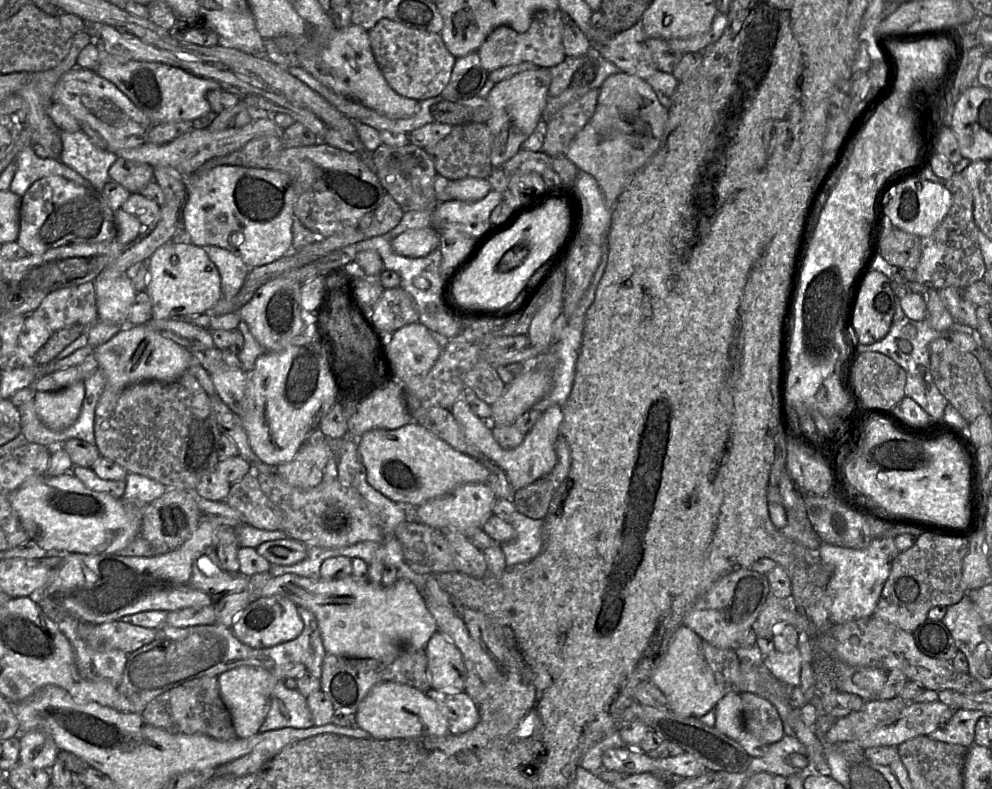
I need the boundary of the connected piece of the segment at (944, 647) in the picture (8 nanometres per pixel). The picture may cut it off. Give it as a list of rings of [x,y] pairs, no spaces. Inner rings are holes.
[[[928,618],[913,632],[913,635],[918,648],[931,657],[952,661],[958,651],[942,620]]]

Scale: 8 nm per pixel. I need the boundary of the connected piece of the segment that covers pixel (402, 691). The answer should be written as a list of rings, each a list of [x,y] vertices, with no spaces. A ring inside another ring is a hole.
[[[382,682],[374,686],[360,703],[356,726],[378,740],[442,737],[449,733],[447,718],[426,692],[398,682]]]

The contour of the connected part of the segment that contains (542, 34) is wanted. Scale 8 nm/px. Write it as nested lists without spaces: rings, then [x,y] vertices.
[[[559,8],[553,11],[538,11],[533,15],[531,25],[524,33],[518,33],[508,26],[497,27],[477,51],[483,68],[489,73],[504,66],[523,62],[543,68],[559,65],[567,57],[562,44],[564,15]]]

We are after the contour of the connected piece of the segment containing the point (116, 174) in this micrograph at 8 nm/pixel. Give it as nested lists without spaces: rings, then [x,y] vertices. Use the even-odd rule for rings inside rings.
[[[118,158],[109,169],[109,177],[126,188],[131,194],[155,180],[154,168],[147,164]]]

